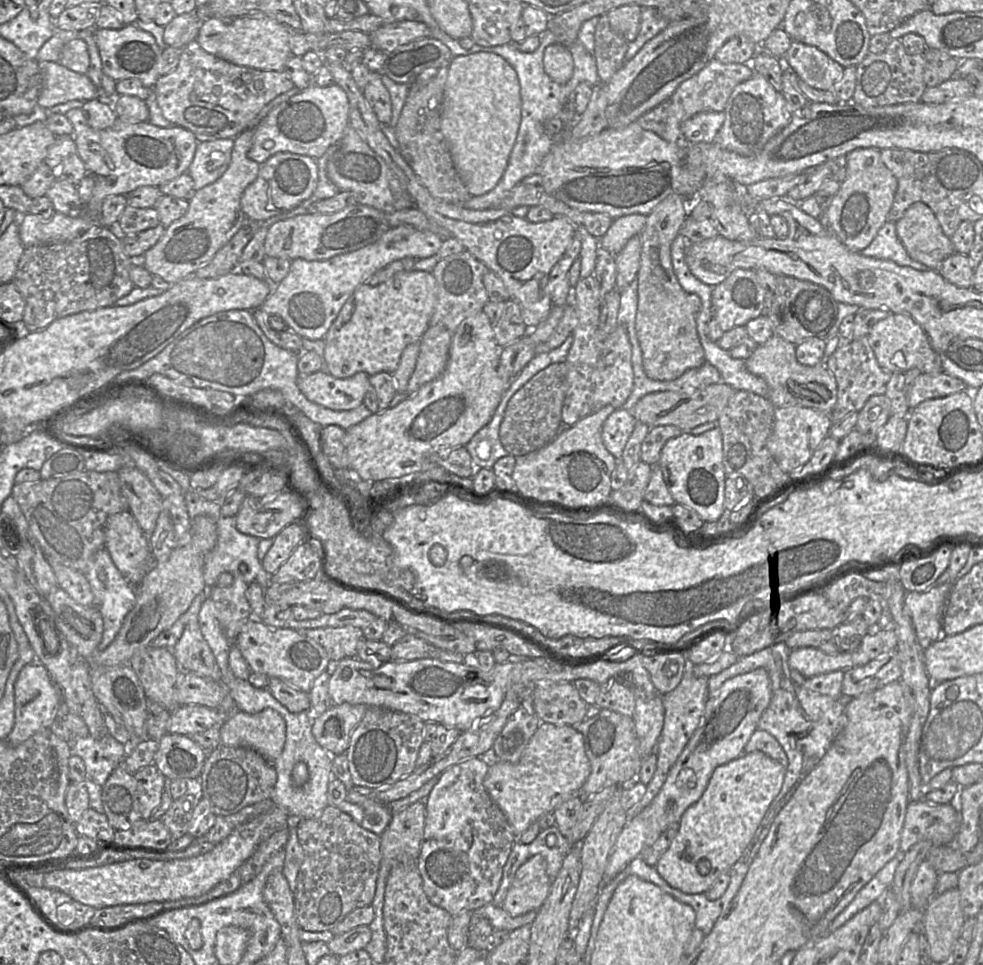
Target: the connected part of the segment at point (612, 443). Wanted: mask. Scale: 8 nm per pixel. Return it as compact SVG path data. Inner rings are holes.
M615 409L602 426L601 438L605 448L616 460L620 460L624 447L632 434L637 420L631 410Z

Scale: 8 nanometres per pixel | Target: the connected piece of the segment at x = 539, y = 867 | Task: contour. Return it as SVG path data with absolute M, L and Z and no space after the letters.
M537 854L529 858L516 871L512 884L507 892L502 908L512 917L537 911L547 898L552 880L547 874L545 859Z

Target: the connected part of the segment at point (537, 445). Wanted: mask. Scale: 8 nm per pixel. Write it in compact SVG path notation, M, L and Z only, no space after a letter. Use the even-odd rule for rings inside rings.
M554 363L535 374L510 398L499 429L500 442L509 455L515 458L527 455L545 446L559 433L566 391L566 365Z

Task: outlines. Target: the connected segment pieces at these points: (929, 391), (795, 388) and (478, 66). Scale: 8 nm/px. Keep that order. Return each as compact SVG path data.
M944 372L939 374L921 373L908 392L908 405L910 409L913 409L925 400L945 397L966 389L967 386L962 380Z
M773 335L758 345L753 354L745 360L749 372L765 380L768 385L768 400L778 407L801 406L823 413L830 413L837 401L837 384L825 363L805 366L797 361L795 347L791 342Z
M491 52L454 56L448 68L440 128L467 190L471 196L481 196L504 175L517 138L522 106L519 79L502 56Z

